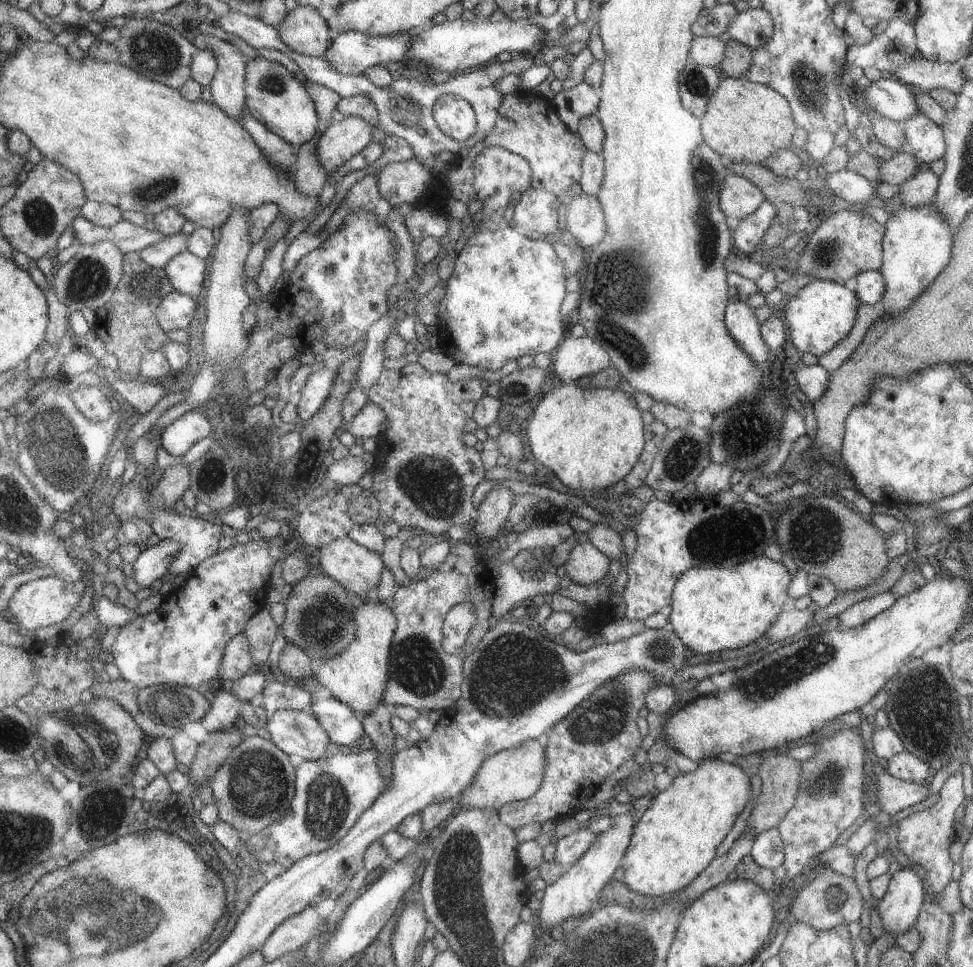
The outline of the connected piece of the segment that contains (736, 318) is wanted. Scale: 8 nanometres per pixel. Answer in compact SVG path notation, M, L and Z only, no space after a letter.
M736 298L727 305L725 322L736 344L740 344L740 348L744 348L756 364L764 366L770 351L762 342L759 323L754 312L755 309L748 302Z

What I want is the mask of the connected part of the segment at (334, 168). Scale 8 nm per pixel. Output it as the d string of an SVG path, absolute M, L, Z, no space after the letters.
M358 116L335 121L316 148L320 158L318 162L330 175L340 171L374 142L373 128L372 124Z

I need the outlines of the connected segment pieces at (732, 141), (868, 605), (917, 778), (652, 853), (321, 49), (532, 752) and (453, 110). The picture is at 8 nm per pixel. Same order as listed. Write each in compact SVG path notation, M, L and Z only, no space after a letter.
M726 77L710 96L701 117L704 142L720 157L736 163L759 164L766 160L766 168L786 179L795 179L801 161L791 150L796 129L789 103L768 86L742 77Z
M885 591L854 604L838 616L839 629L847 630L866 624L869 619L875 618L880 612L890 608L896 600L897 597L891 591Z
M903 751L888 760L887 772L896 779L907 782L925 782L933 774L930 766L910 752Z
M716 758L716 760L706 759L701 761L694 771L681 773L668 788L660 791L660 794L655 796L654 800L652 800L652 804L650 804L650 808L646 810L644 816L640 818L640 822L636 824L624 860L622 860L622 864L624 864L624 877L622 882L624 882L630 890L651 898L668 897L677 893L679 890L683 890L686 886L689 886L697 876L700 875L700 872L703 872L712 863L712 860L716 857L717 848L726 839L738 816L740 816L740 813L744 810L744 806L746 806L748 800L750 800L750 796L753 794L750 778L751 777L748 776L740 766L724 764L724 762L718 760L718 758Z
M299 5L278 27L284 42L297 52L323 57L335 43L335 33L319 9Z
M528 740L519 748L498 752L483 764L476 782L461 796L463 808L492 808L499 810L514 800L528 799L539 791L546 768L546 747L539 740Z
M448 94L438 100L435 117L442 132L458 142L468 140L477 130L478 116L473 104L456 94Z

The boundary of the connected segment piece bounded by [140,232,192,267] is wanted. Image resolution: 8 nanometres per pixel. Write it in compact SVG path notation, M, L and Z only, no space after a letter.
M186 232L169 235L162 242L143 249L140 254L151 266L166 267L178 254L189 250L191 236L192 234Z

